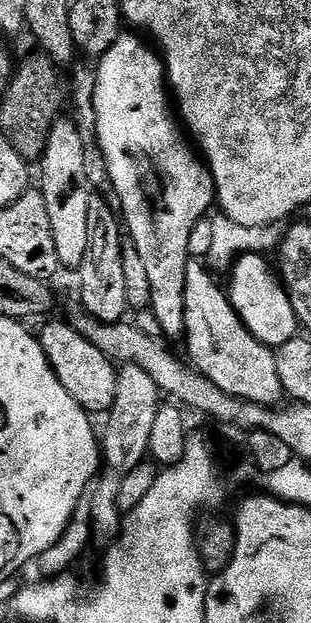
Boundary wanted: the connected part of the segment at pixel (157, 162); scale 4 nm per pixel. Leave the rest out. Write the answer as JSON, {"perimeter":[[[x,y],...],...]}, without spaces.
{"perimeter":[[[130,35],[134,36],[119,36],[112,50],[108,50],[97,61],[98,73],[94,76],[94,128],[98,131],[98,144],[102,147],[103,158],[106,159],[110,184],[118,195],[117,207],[120,209],[129,243],[136,250],[140,250],[148,282],[152,285],[149,311],[154,312],[154,320],[162,327],[161,335],[167,341],[181,341],[186,334],[184,278],[186,266],[191,261],[189,239],[192,238],[197,224],[207,215],[206,211],[215,207],[214,179],[209,168],[200,159],[199,153],[186,145],[187,137],[179,121],[172,115],[166,65],[161,55],[151,45],[150,49],[141,35]]]}

